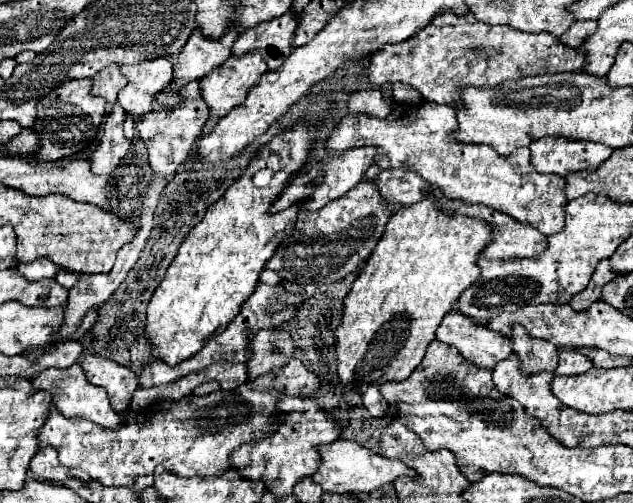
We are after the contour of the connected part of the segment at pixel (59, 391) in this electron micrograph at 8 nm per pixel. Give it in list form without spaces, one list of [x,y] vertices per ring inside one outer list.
[[[74,364],[74,366],[64,368],[64,370],[60,370],[60,368],[46,368],[44,372],[40,372],[38,376],[32,378],[34,388],[44,390],[44,378],[54,378],[54,384],[52,384],[50,390],[54,392],[54,402],[56,402],[58,410],[60,410],[64,416],[68,416],[68,418],[72,418],[72,420],[76,420],[76,418],[86,418],[86,420],[92,420],[92,422],[96,422],[96,424],[100,424],[100,426],[104,426],[104,428],[114,428],[114,426],[118,426],[120,416],[110,408],[106,390],[90,384],[90,382],[86,380],[80,364]]]

